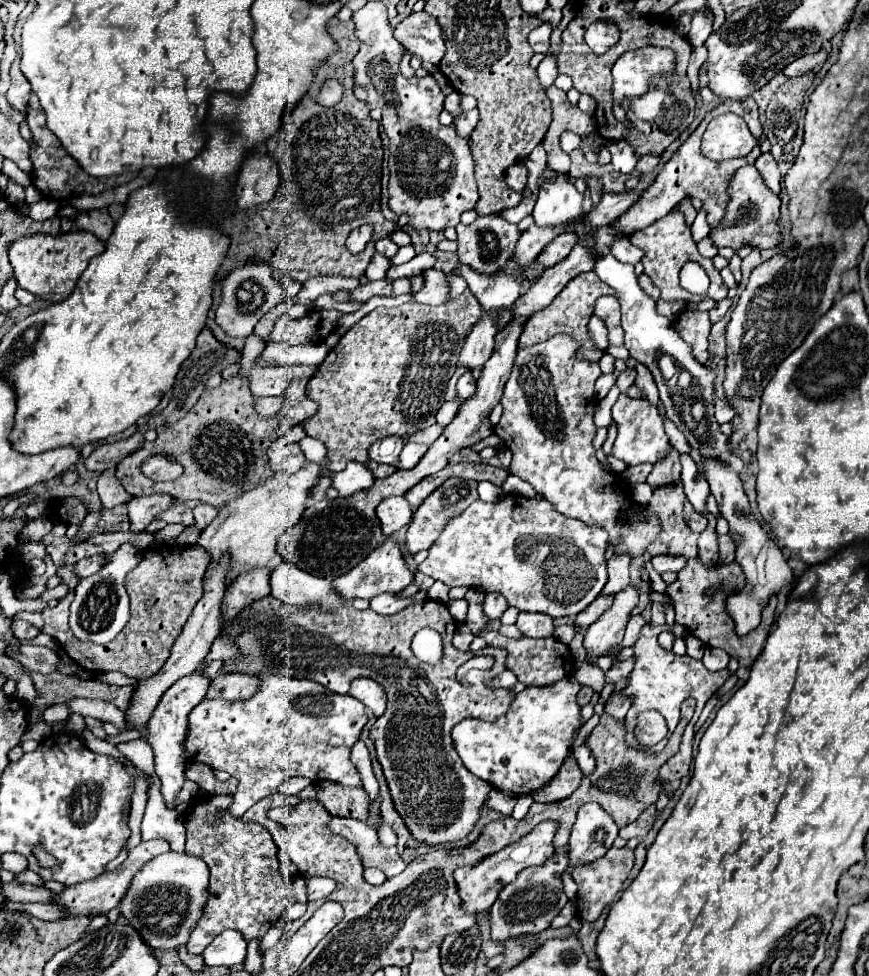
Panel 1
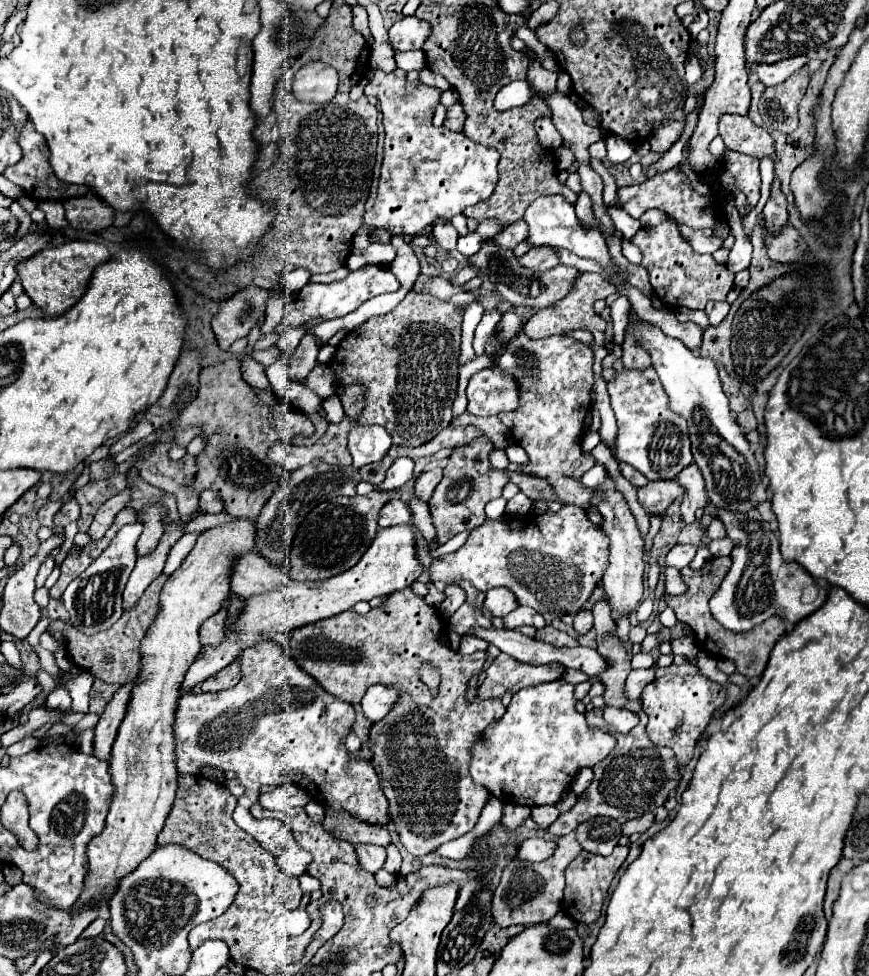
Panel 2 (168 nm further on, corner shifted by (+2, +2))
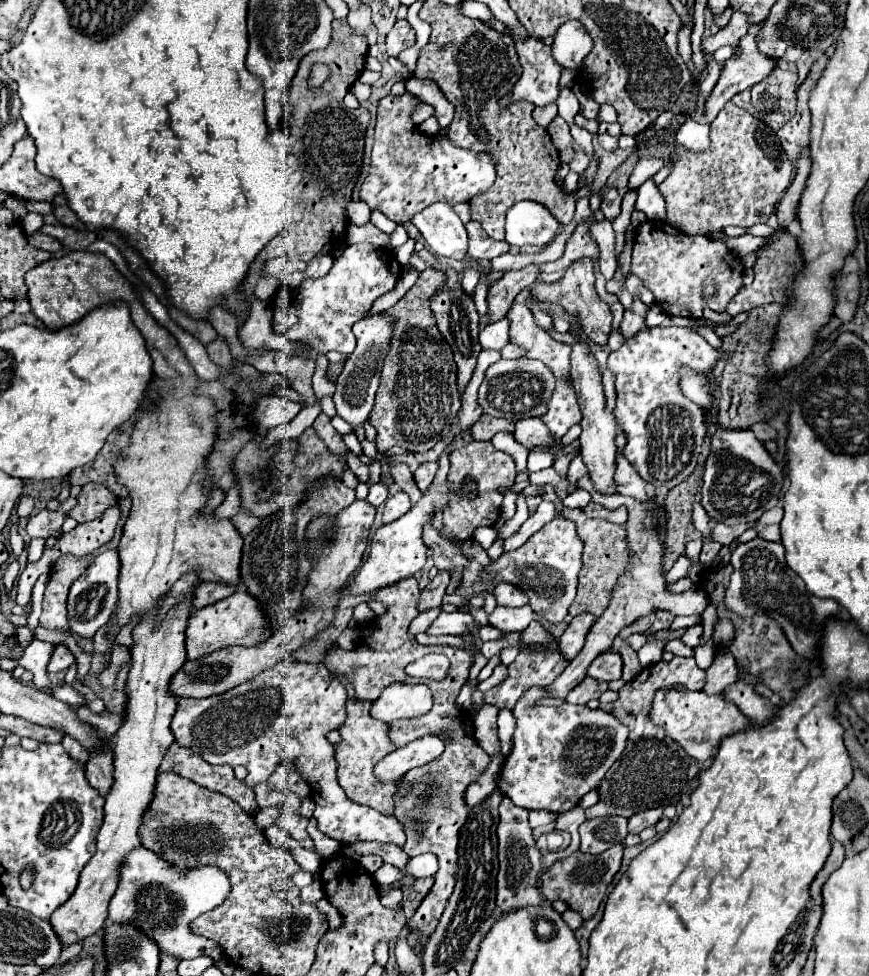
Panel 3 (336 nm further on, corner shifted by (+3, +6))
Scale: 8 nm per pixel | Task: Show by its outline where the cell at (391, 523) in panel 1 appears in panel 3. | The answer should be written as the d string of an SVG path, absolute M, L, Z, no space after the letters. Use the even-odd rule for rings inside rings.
M397 492L393 496L389 496L385 500L385 508L383 508L383 524L389 524L397 518L401 518L405 512L409 512L411 508L411 500L405 492Z

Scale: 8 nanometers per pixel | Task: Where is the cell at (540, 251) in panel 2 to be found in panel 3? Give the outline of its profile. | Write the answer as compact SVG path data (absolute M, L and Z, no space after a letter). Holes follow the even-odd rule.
M527 266L523 270L517 270L517 272L507 272L501 280L497 280L491 288L489 288L489 294L487 294L487 306L489 306L489 322L487 324L493 324L493 322L499 322L501 318L505 318L509 306L513 304L515 296L527 288L529 284L535 282L537 278L537 266Z

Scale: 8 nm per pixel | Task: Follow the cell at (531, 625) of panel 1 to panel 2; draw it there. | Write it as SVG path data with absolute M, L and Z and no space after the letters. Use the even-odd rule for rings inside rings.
M518 606L516 610L512 610L512 614L504 616L504 626L506 628L518 628L518 626L534 626L536 630L546 626L546 620L542 614L538 614L536 610L528 608L528 606Z

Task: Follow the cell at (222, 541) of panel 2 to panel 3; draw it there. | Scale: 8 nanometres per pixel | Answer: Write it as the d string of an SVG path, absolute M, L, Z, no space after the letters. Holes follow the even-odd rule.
M183 578L179 586L175 586L175 594L183 594L187 590L187 602L183 606L175 606L167 618L163 618L161 626L155 628L151 618L143 618L133 628L133 648L131 648L131 672L127 680L127 710L123 714L123 726L119 728L119 734L115 738L115 774L113 774L113 752L107 754L91 754L85 770L87 770L87 782L105 798L105 818L103 826L97 834L97 852L93 858L85 864L77 890L73 896L59 906L51 918L49 924L53 926L53 932L57 934L59 942L67 948L75 942L85 940L87 936L95 934L105 926L107 914L109 914L109 900L115 894L117 886L117 870L119 862L123 860L123 854L129 854L133 848L139 846L139 822L143 814L147 812L147 806L151 804L151 792L155 790L155 778L157 768L169 750L173 738L171 732L171 718L177 706L177 700L167 694L167 682L171 680L171 674L175 674L183 662L187 660L187 652L183 650L183 630L187 628L187 614L191 612L191 596L193 586L191 578Z

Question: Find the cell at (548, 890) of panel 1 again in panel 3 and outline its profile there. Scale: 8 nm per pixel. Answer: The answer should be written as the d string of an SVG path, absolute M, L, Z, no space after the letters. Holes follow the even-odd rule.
M507 796L503 798L501 806L499 806L499 826L497 826L497 838L499 838L499 850L497 850L497 858L499 858L499 874L497 874L497 908L501 912L511 912L515 908L521 906L539 906L545 904L543 896L537 890L539 878L543 874L543 870L547 870L547 866L551 866L553 862L567 858L567 854L573 854L575 850L579 850L579 824L585 822L585 812L583 808L575 806L575 810L569 810L567 814L559 814L559 830L567 830L573 840L571 846L563 852L549 852L549 850L537 850L533 834L531 834L531 826L527 822L527 810L515 806Z

